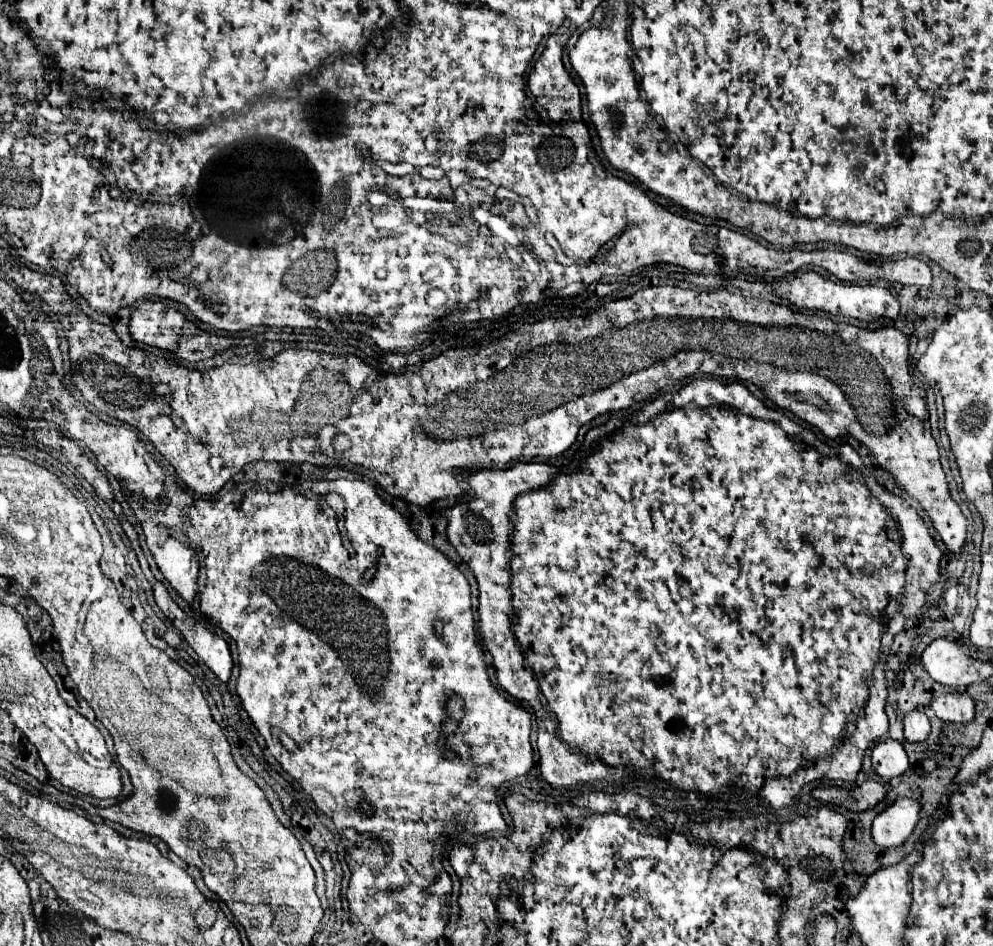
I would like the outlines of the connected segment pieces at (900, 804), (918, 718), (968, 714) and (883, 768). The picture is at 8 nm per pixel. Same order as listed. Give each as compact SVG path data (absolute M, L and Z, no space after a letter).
M899 797L873 819L873 841L881 847L899 847L913 833L919 821L919 801Z
M911 711L909 715L905 715L903 723L905 723L905 739L909 743L925 741L927 735L929 735L929 731L931 731L927 715L921 713L921 711Z
M945 693L931 701L931 709L941 721L969 723L975 715L975 701L965 693Z
M893 739L877 743L871 751L871 761L873 761L873 769L883 779L899 777L909 769L909 759L903 745Z

